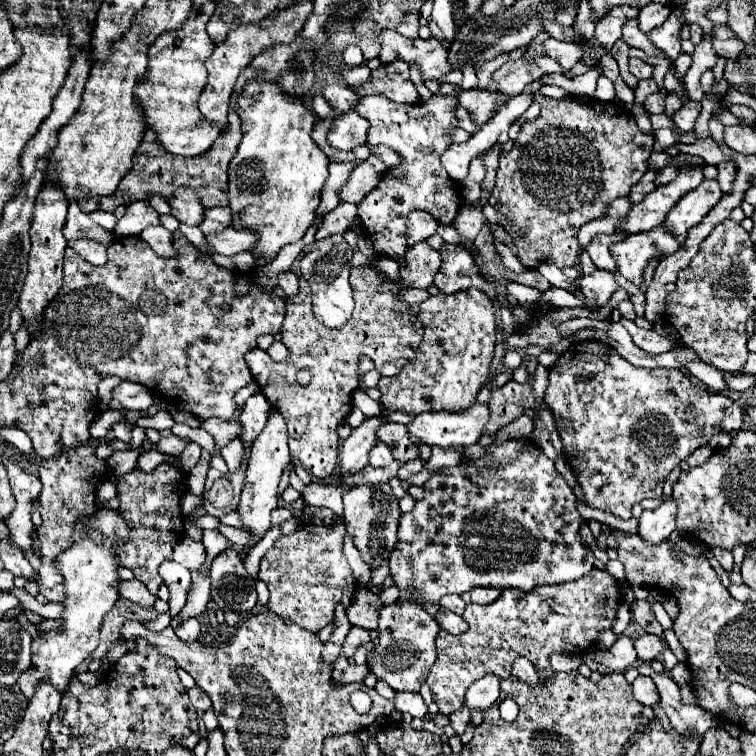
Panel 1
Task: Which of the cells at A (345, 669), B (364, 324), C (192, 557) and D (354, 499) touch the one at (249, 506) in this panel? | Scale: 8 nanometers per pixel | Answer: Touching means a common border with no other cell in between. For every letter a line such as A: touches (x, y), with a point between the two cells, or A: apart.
A: apart
B: touches (287, 431)
C: apart
D: apart

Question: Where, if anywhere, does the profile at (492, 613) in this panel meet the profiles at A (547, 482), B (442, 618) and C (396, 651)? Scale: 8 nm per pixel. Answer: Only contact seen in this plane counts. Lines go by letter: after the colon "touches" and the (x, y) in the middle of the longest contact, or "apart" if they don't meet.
A: touches (547, 584)
B: touches (462, 632)
C: touches (435, 657)

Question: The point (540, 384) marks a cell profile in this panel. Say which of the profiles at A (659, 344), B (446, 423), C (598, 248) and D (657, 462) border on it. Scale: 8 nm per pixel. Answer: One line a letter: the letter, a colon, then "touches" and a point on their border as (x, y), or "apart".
A: apart
B: touches (488, 418)
C: apart
D: touches (546, 387)

